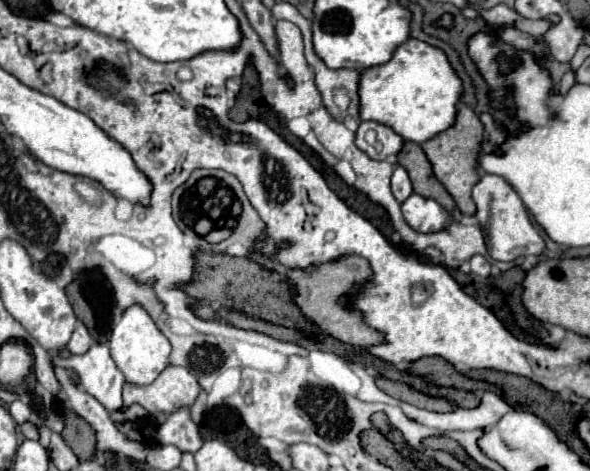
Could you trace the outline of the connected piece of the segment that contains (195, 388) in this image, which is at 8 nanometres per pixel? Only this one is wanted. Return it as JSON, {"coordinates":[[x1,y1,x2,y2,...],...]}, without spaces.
{"coordinates":[[167,366,161,376,149,386,133,386,125,382,123,400,125,406,141,404,151,416,173,414,179,408,189,408,195,404,201,386,195,376,191,376,181,366]]}

